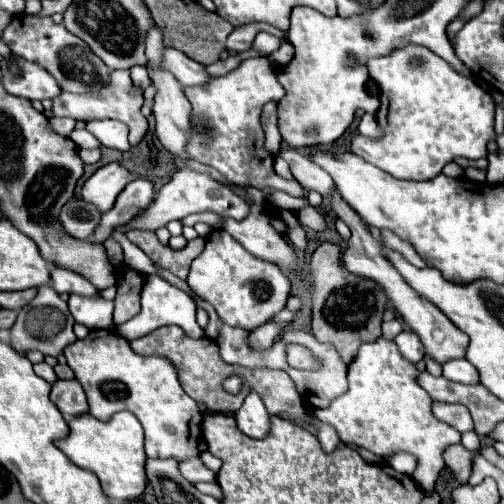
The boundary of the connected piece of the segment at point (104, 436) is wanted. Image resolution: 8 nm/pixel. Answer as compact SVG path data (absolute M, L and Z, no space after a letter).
M118 412L108 422L94 418L92 414L80 414L68 422L70 432L66 438L56 440L56 446L80 468L98 476L102 490L114 500L136 500L146 488L144 474L144 432L142 424L132 412Z

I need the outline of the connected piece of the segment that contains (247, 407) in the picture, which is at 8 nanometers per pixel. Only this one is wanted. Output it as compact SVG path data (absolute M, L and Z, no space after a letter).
M256 392L248 394L248 402L244 402L234 416L238 428L252 438L264 438L270 430L270 414Z

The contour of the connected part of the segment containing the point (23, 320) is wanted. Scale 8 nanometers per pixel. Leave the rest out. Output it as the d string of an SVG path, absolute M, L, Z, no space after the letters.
M52 284L40 286L36 298L26 304L20 314L16 324L12 326L12 348L18 350L20 354L28 350L40 350L44 356L60 356L68 344L76 340L76 334L72 326L76 320L72 318L70 310L66 310L66 302L58 296L58 292L52 288Z

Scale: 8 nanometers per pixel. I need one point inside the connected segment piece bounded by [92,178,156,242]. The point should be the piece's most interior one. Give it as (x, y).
(138, 195)

